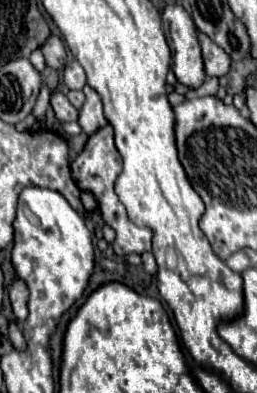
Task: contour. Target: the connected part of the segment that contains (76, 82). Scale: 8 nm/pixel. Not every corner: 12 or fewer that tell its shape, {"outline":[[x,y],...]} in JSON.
{"outline":[[78,61],[64,69],[68,89],[82,89],[86,73]]}

